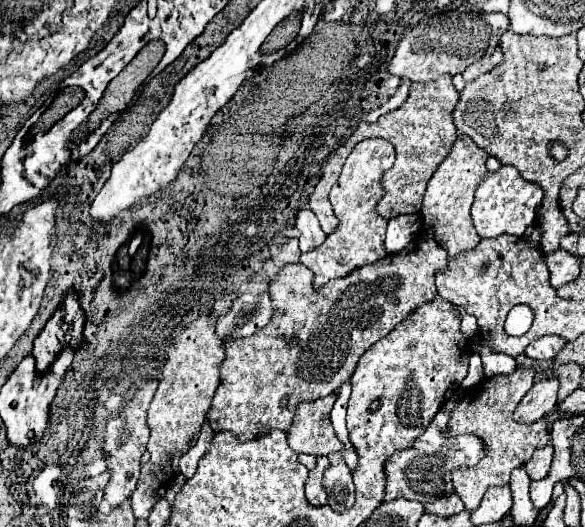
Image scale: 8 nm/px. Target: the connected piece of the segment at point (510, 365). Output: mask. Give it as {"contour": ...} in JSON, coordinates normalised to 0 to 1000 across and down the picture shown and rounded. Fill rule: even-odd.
{"contour":[[[824,647],[812,660],[812,666],[822,676],[826,683],[826,698],[829,698],[829,717],[836,713],[850,713],[850,710],[874,710],[880,702],[880,681],[884,691],[894,691],[897,687],[897,672],[889,672],[882,679],[874,679],[867,672],[856,672],[856,668],[846,668],[839,664],[834,655]]]}

